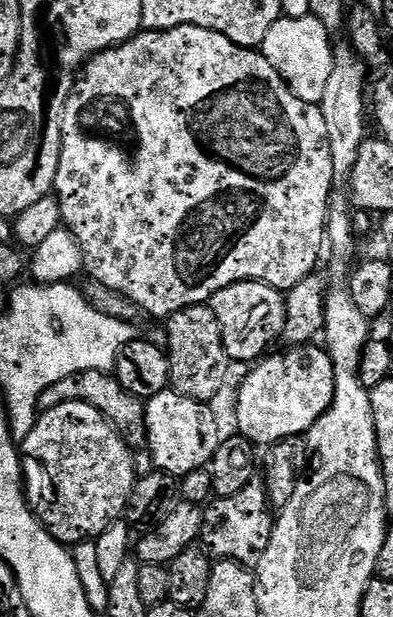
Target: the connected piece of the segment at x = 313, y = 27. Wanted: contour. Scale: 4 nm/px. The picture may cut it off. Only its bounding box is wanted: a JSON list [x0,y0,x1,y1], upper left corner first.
[260,16,334,103]

